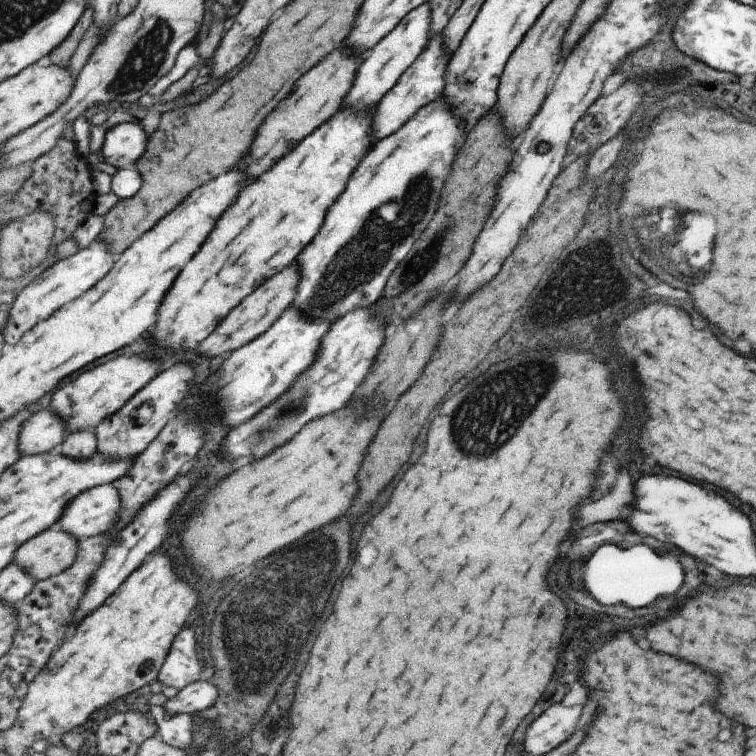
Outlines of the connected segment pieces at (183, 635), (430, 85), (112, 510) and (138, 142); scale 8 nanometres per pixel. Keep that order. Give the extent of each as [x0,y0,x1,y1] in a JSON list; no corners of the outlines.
[[158,626,213,691],[375,34,449,142],[59,483,122,539],[102,120,147,170]]

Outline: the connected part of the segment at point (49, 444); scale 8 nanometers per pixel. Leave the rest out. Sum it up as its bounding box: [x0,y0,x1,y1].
[19,409,68,457]

